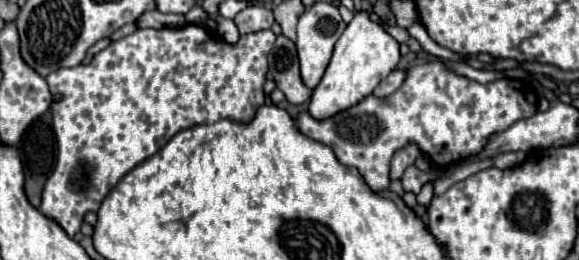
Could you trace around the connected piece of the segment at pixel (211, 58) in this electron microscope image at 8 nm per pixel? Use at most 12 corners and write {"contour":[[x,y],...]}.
{"contour":[[271,30],[137,32],[47,76],[69,236],[179,130],[251,122]]}

